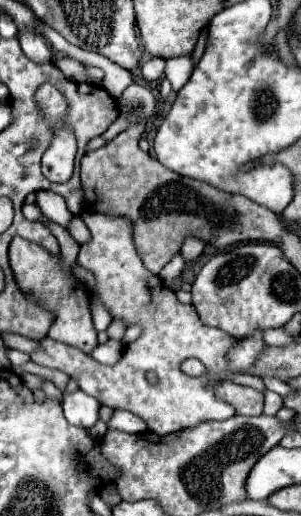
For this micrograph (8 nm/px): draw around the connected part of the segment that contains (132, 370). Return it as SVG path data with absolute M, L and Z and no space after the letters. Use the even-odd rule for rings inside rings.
M85 212L81 214L81 218L91 232L91 242L81 246L77 262L95 274L97 294L111 316L121 318L125 323L141 324L143 334L135 342L125 346L121 360L113 366L99 364L85 352L61 342L53 342L51 338L41 340L41 350L37 350L31 360L35 364L57 368L77 378L79 388L97 398L99 404L133 412L135 416L145 420L151 432L159 436L193 428L205 420L225 420L233 416L233 406L219 402L219 398L215 398L213 394L213 388L207 386L219 382L225 374L231 372L225 362L225 352L235 338L225 334L223 330L205 326L191 304L181 304L175 298L175 292L165 288L155 274L149 274L149 270L145 270L131 240L129 220ZM185 358L201 360L211 372L199 378L183 374L179 370L179 362L183 362ZM149 370L153 370L159 378L155 386L145 380L145 372Z

